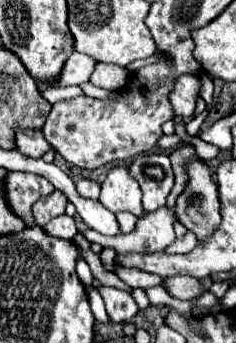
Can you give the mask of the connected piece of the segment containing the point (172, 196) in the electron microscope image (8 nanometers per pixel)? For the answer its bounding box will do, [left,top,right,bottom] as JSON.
[166,145,199,207]

